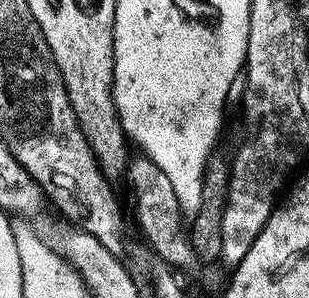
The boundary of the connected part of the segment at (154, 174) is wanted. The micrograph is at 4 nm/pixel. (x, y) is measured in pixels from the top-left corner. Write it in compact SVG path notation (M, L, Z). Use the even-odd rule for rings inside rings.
M134 157L129 164L128 181L129 179L134 189L134 213L138 217L138 225L143 235L150 242L151 249L155 251L153 254L163 259L167 265L189 260L190 244L184 234L184 219L178 198L172 189L172 181L168 181L168 173L164 173L164 169L160 169L160 165L156 165L150 159Z

